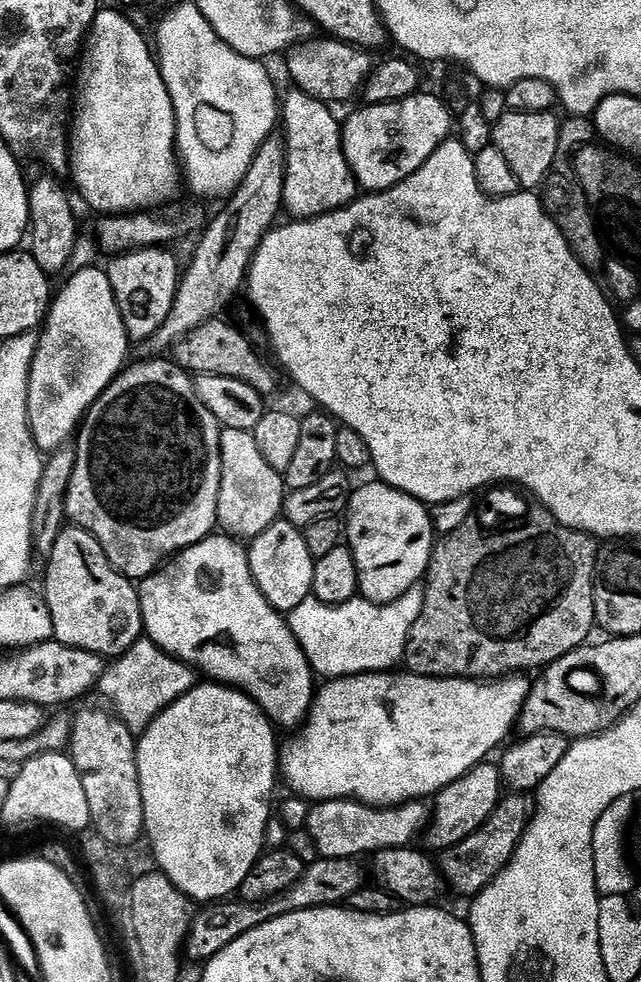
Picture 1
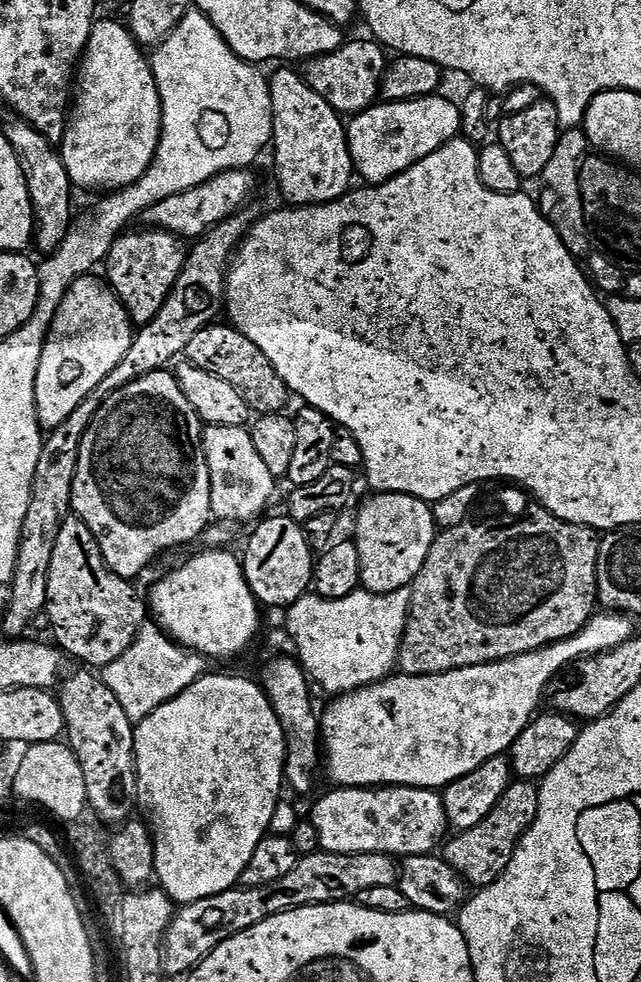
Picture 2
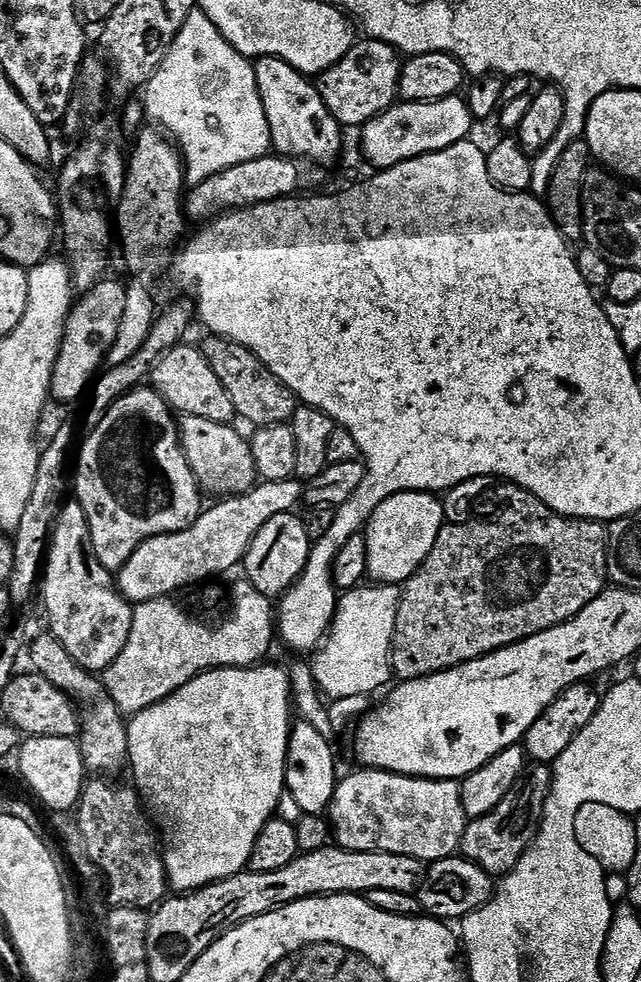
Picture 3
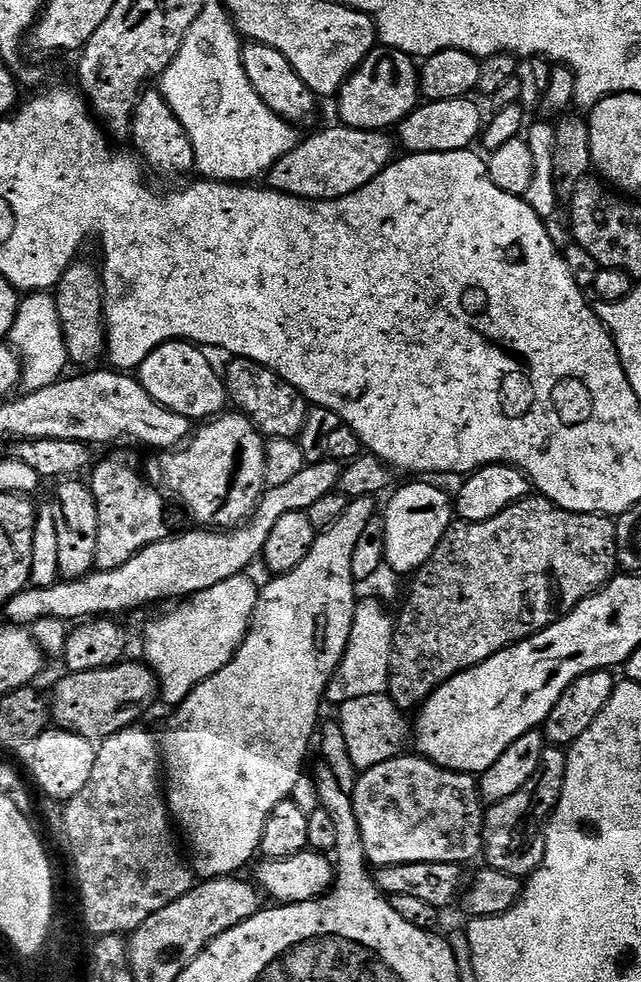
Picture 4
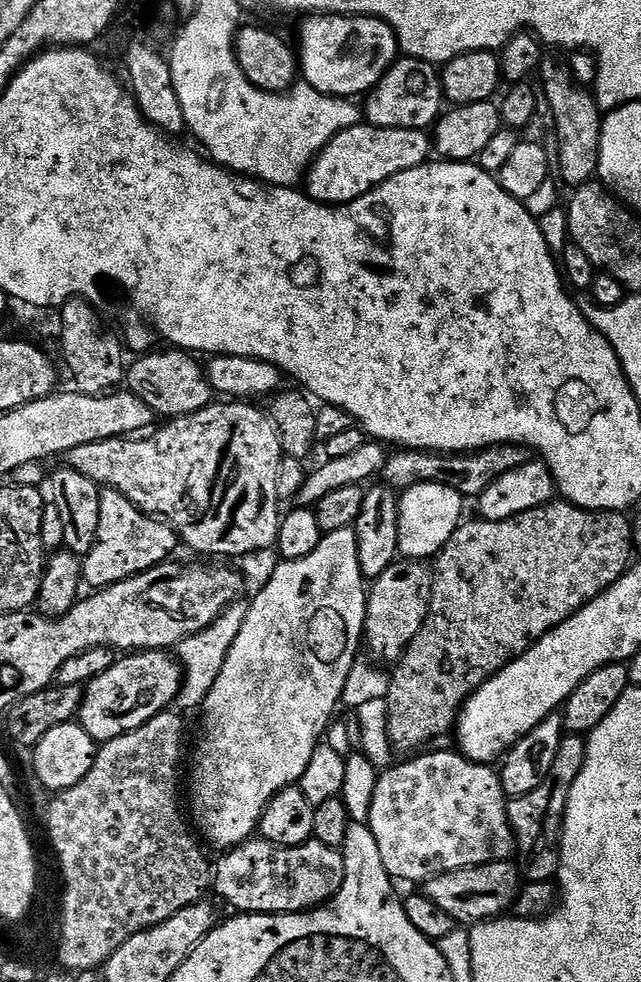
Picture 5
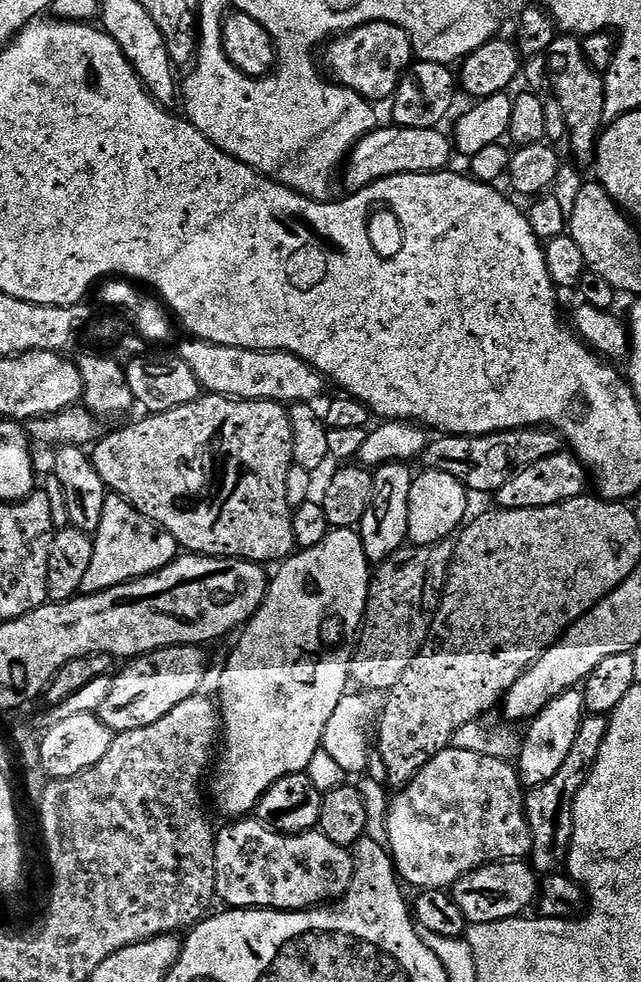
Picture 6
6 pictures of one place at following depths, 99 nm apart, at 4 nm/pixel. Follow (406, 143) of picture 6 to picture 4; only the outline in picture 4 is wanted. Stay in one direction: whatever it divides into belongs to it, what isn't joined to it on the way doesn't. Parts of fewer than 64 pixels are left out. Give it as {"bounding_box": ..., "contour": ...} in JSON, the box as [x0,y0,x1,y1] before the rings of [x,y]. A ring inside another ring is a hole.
{"bounding_box":[270,127,394,200],"contour":[[[335,127],[310,137],[305,144],[304,141],[297,143],[296,148],[290,150],[290,154],[286,154],[273,166],[270,173],[272,191],[284,192],[287,196],[297,196],[303,200],[337,200],[362,190],[362,186],[366,186],[374,178],[378,178],[378,174],[382,174],[382,170],[392,163],[394,140],[393,137],[392,140],[388,137],[391,135],[387,131],[367,132],[361,128]]]}

